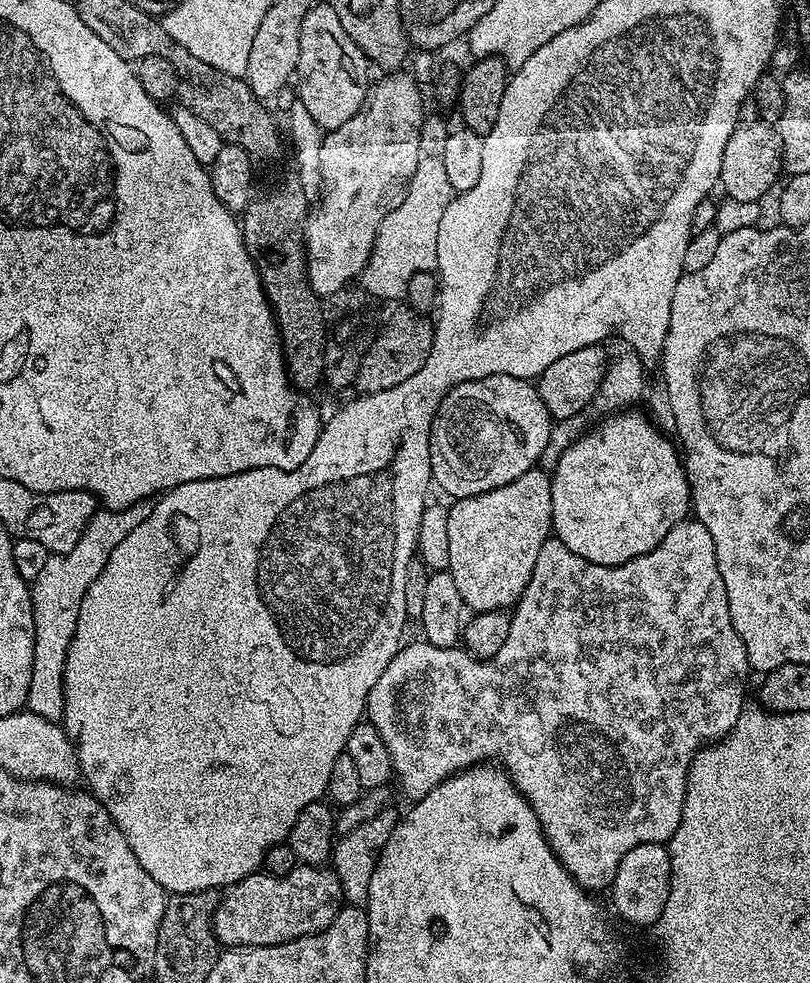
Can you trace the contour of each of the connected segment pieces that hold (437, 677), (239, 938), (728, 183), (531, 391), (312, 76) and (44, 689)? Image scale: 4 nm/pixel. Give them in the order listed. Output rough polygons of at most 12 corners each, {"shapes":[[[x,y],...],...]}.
{"shapes":[[[549,538],[494,658],[405,643],[412,802],[495,762],[611,887],[746,707],[714,538]],[[331,867],[251,872],[211,921],[225,949],[325,932],[346,904]],[[741,123],[722,150],[719,187],[756,204],[782,176],[780,135]],[[533,381],[456,384],[430,430],[435,487],[482,494],[539,465]],[[326,2],[302,22],[299,107],[331,130],[370,87],[370,61]],[[146,499],[97,510],[78,544],[31,581],[27,711],[64,715],[64,667],[82,598],[148,517]]]}

